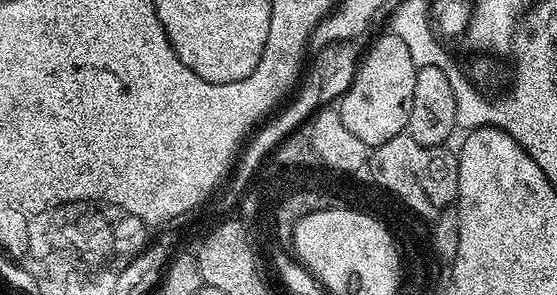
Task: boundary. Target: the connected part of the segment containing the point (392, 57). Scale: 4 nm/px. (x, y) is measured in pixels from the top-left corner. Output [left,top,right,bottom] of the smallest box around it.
[339,34,418,144]

